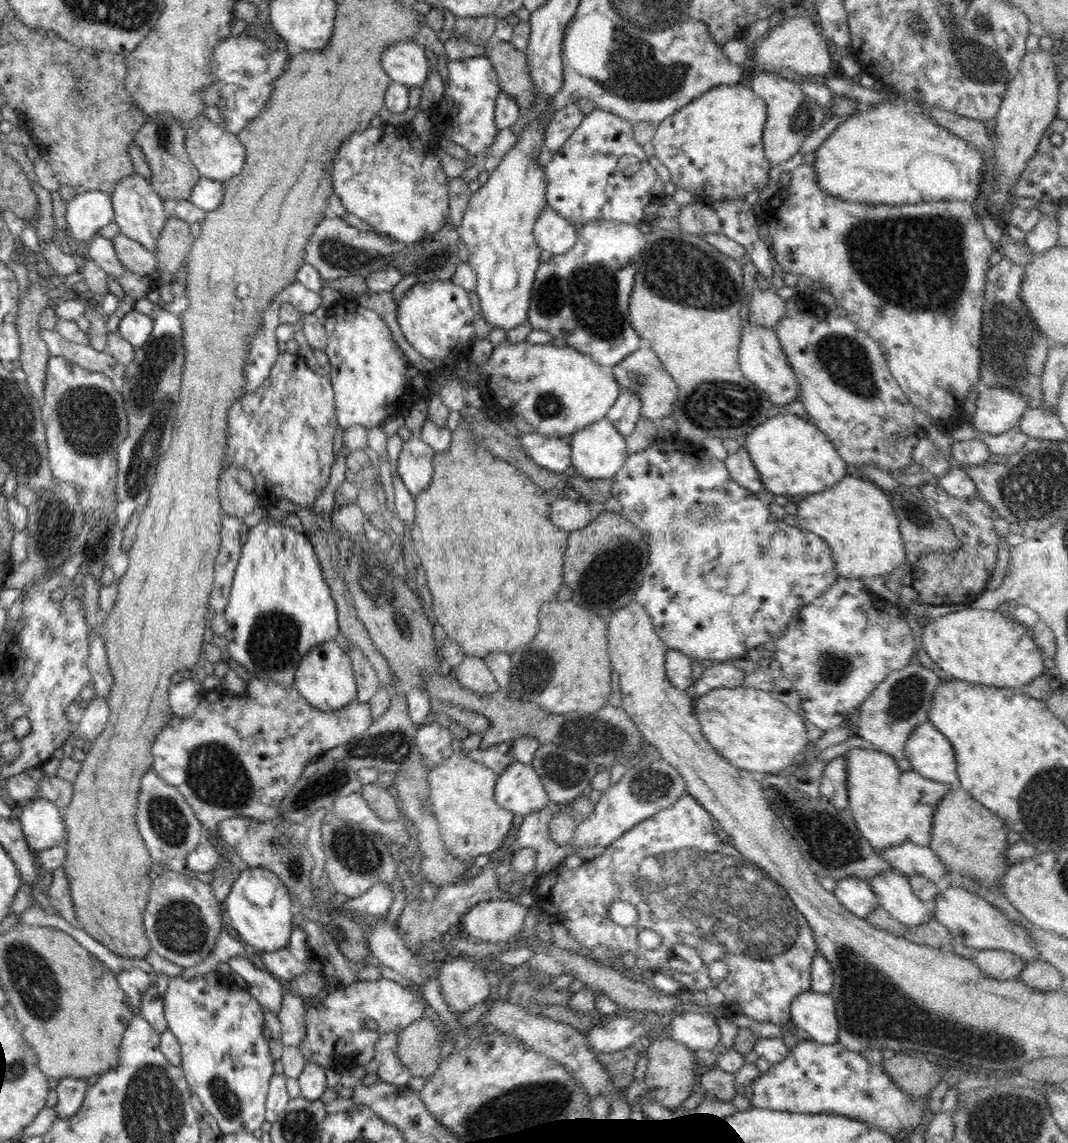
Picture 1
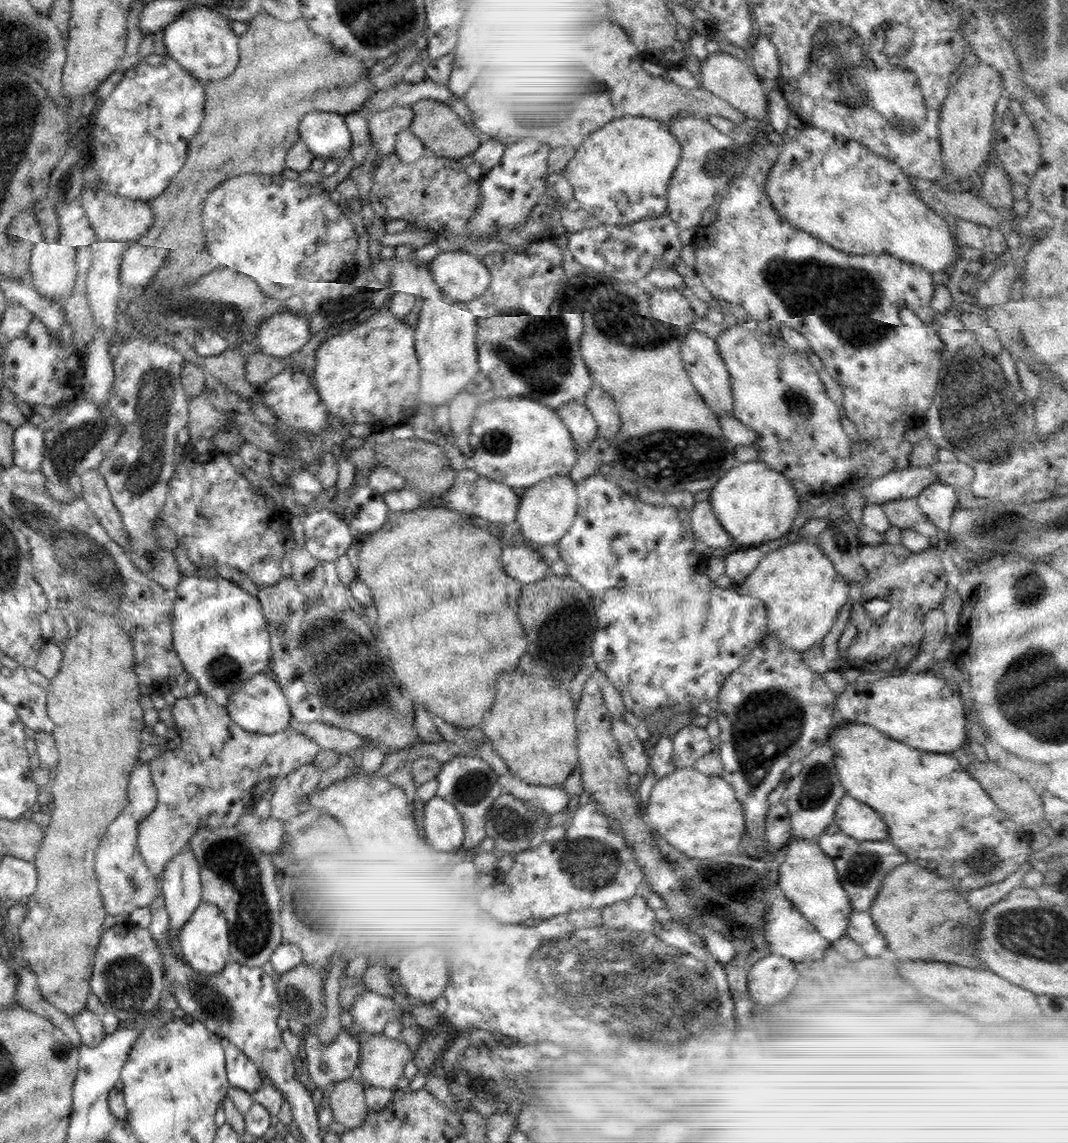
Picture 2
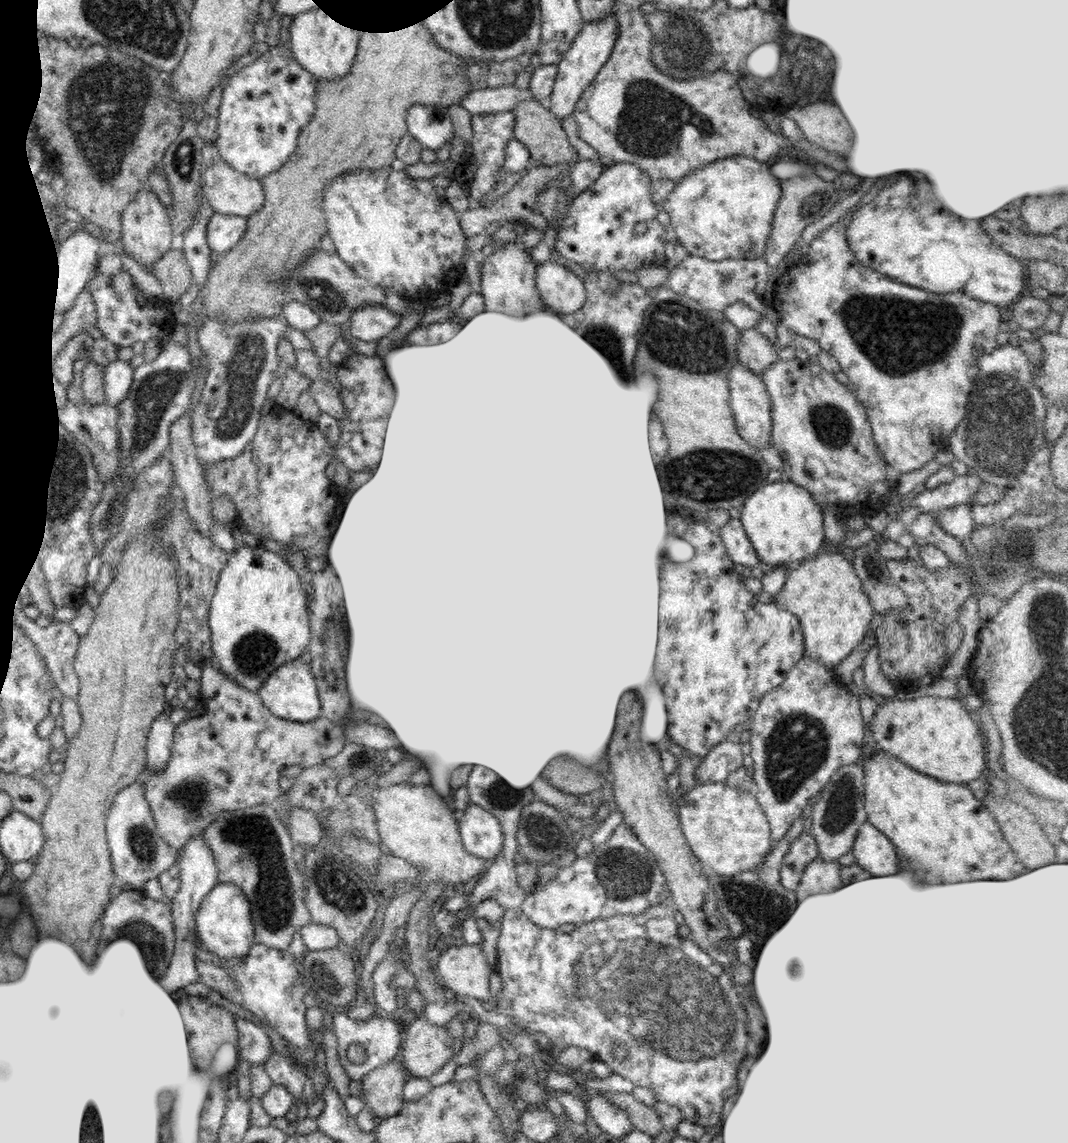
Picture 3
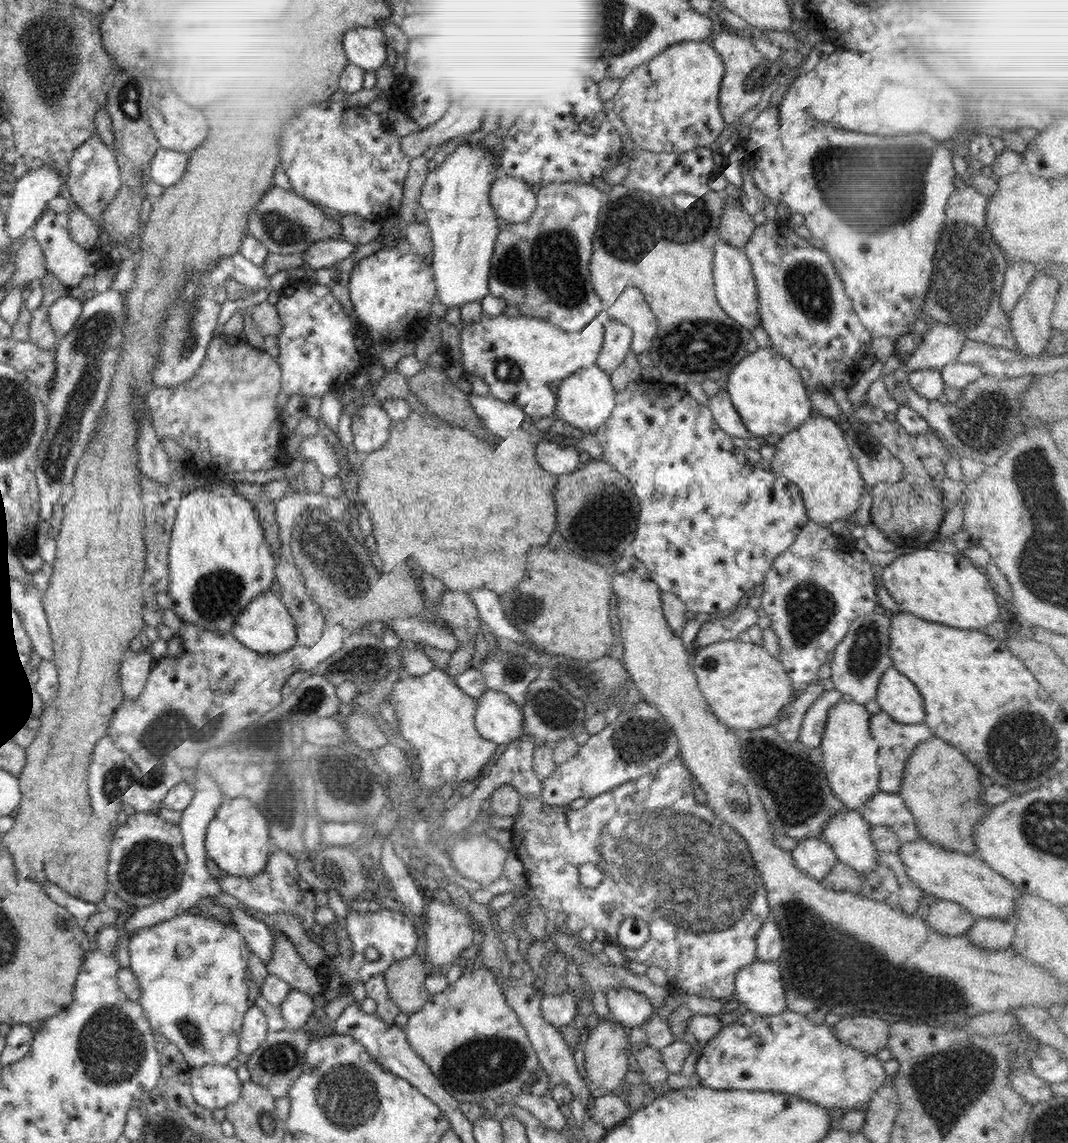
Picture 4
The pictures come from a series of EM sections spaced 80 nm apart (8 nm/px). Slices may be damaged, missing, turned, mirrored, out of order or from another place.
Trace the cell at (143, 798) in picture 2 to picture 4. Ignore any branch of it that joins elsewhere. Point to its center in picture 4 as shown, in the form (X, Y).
(135, 669)

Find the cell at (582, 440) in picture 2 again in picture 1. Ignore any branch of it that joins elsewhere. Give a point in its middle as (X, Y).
(625, 414)

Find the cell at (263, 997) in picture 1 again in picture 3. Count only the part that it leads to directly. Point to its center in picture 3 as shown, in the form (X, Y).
(256, 1049)

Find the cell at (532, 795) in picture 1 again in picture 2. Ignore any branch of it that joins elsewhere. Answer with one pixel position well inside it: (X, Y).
(444, 828)

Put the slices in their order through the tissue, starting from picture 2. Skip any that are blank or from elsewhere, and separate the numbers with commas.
2, 3, 4, 1

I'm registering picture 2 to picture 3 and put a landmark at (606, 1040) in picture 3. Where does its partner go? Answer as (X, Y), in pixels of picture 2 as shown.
(573, 1033)

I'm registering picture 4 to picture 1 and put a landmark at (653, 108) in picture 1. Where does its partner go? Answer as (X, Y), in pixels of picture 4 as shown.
(615, 67)

